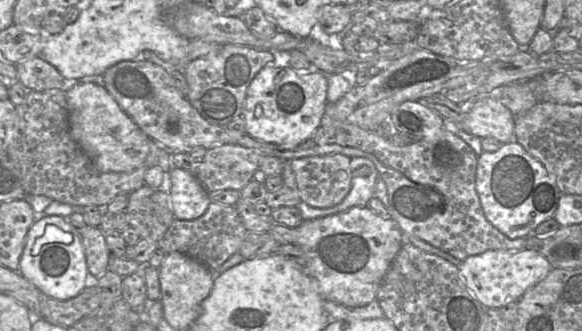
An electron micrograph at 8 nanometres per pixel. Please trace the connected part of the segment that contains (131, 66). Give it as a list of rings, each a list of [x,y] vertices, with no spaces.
[[[139,58],[133,61],[121,61],[111,66],[102,75],[102,85],[139,128],[169,152],[190,153],[199,147],[208,150],[223,144],[273,149],[273,146],[265,141],[247,134],[241,136],[228,131],[225,127],[209,123],[181,95],[169,72],[148,60]]]

